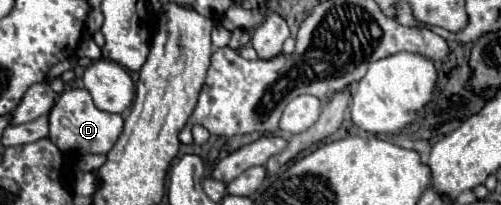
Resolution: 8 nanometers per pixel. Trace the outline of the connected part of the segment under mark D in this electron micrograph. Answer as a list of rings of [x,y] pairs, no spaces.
[[[67,90],[49,112],[49,140],[65,154],[107,154],[123,129],[123,118],[97,110],[87,90]]]

